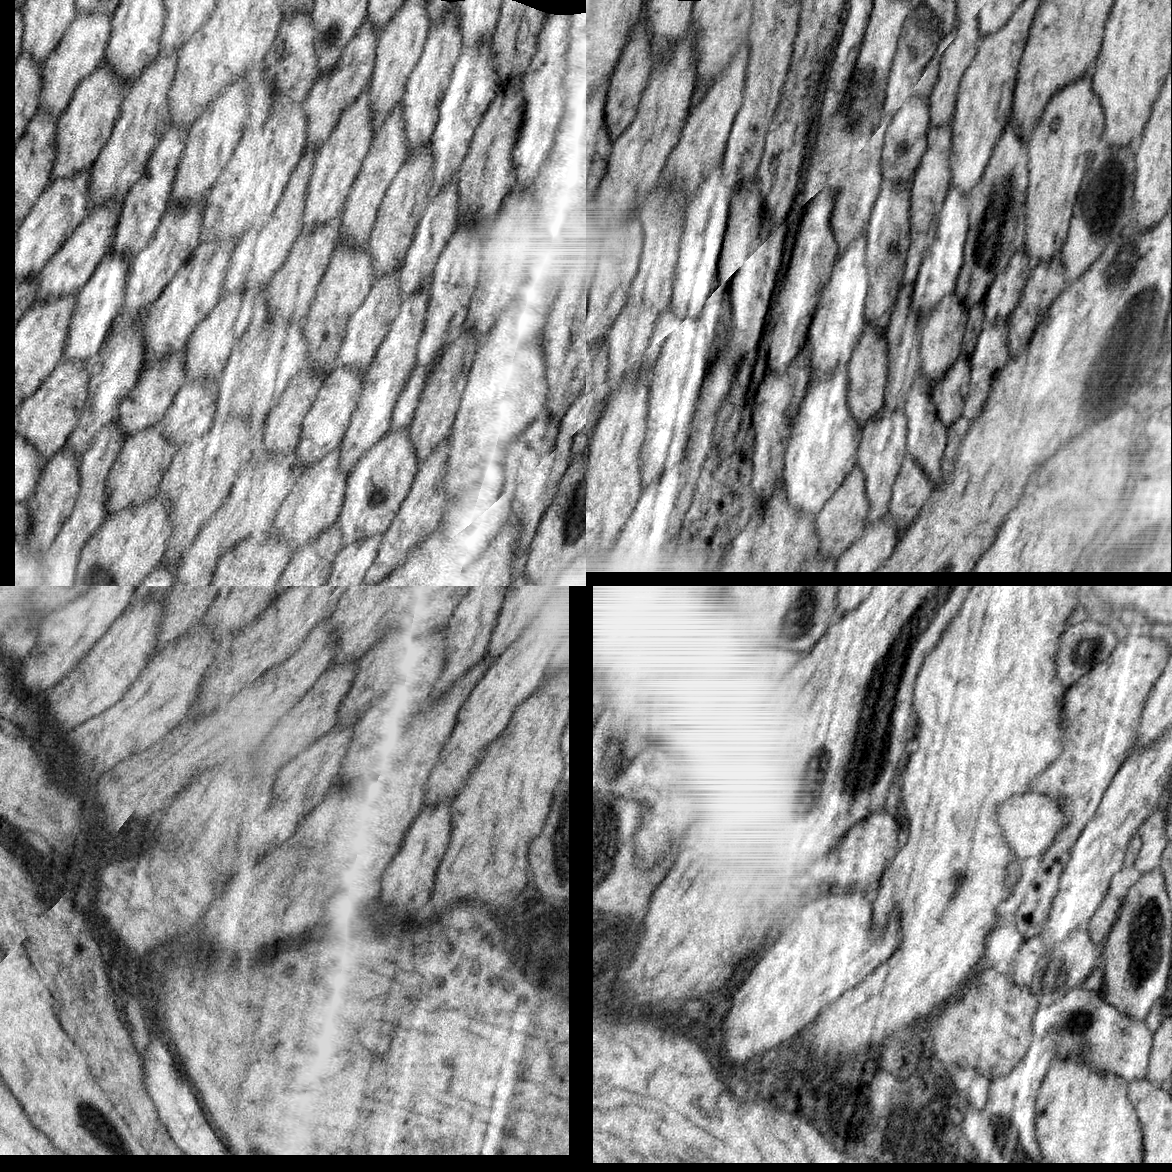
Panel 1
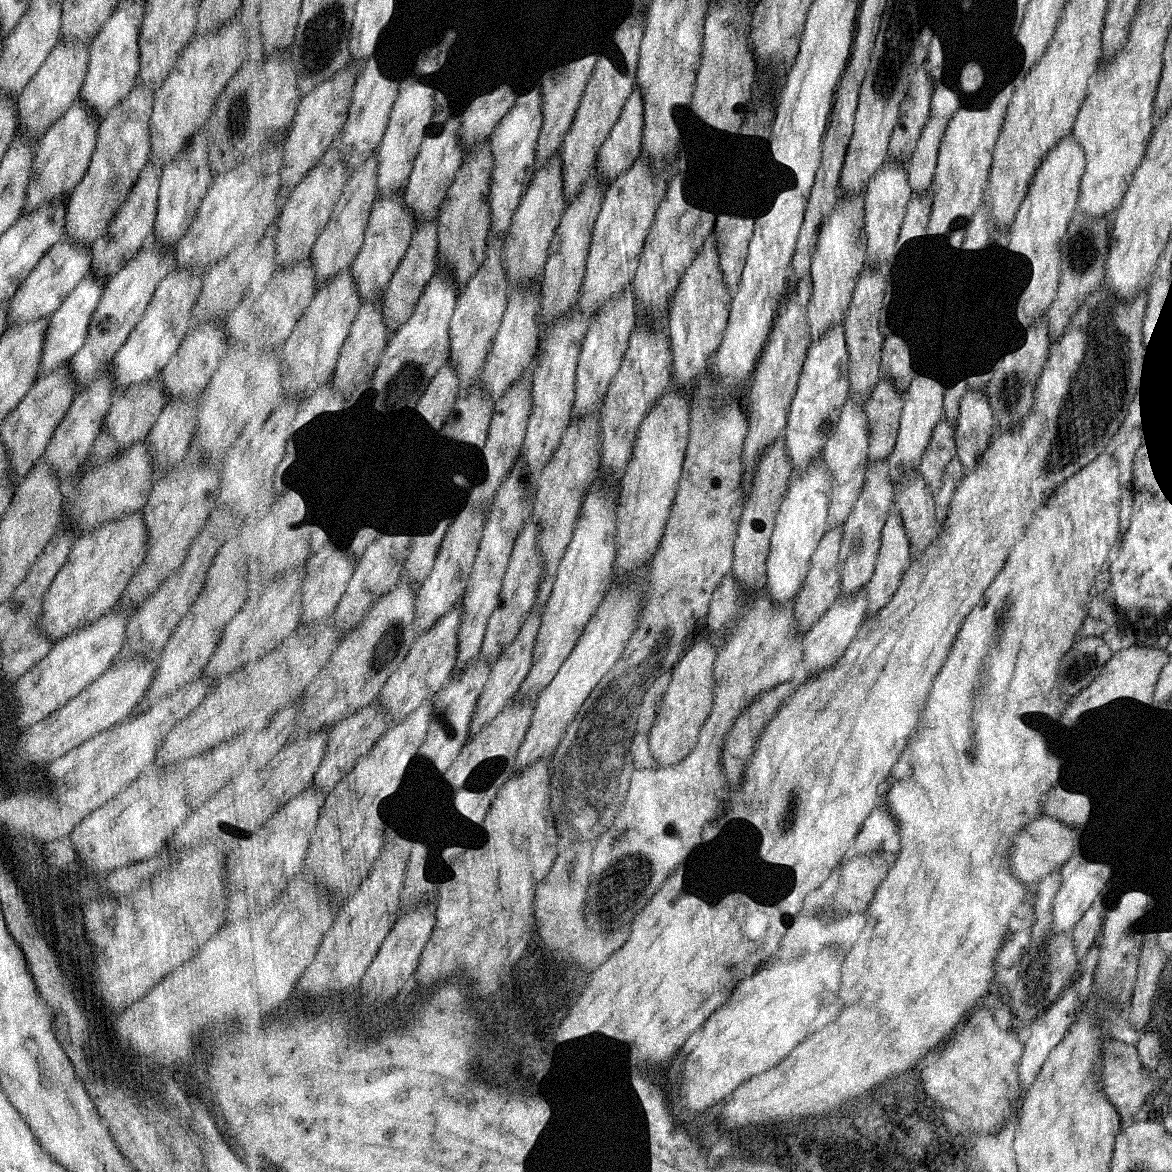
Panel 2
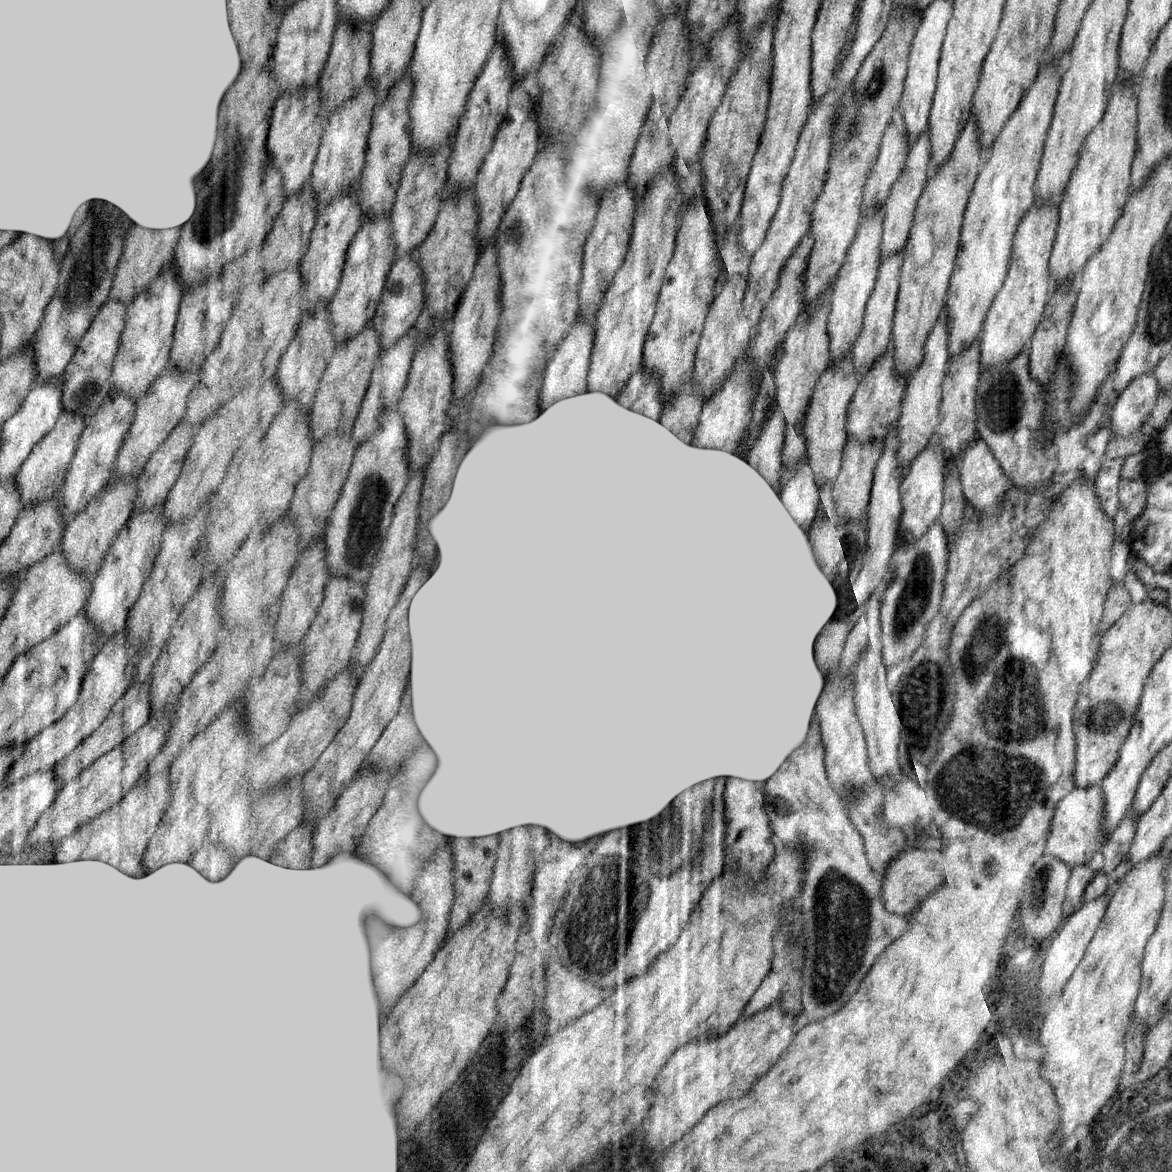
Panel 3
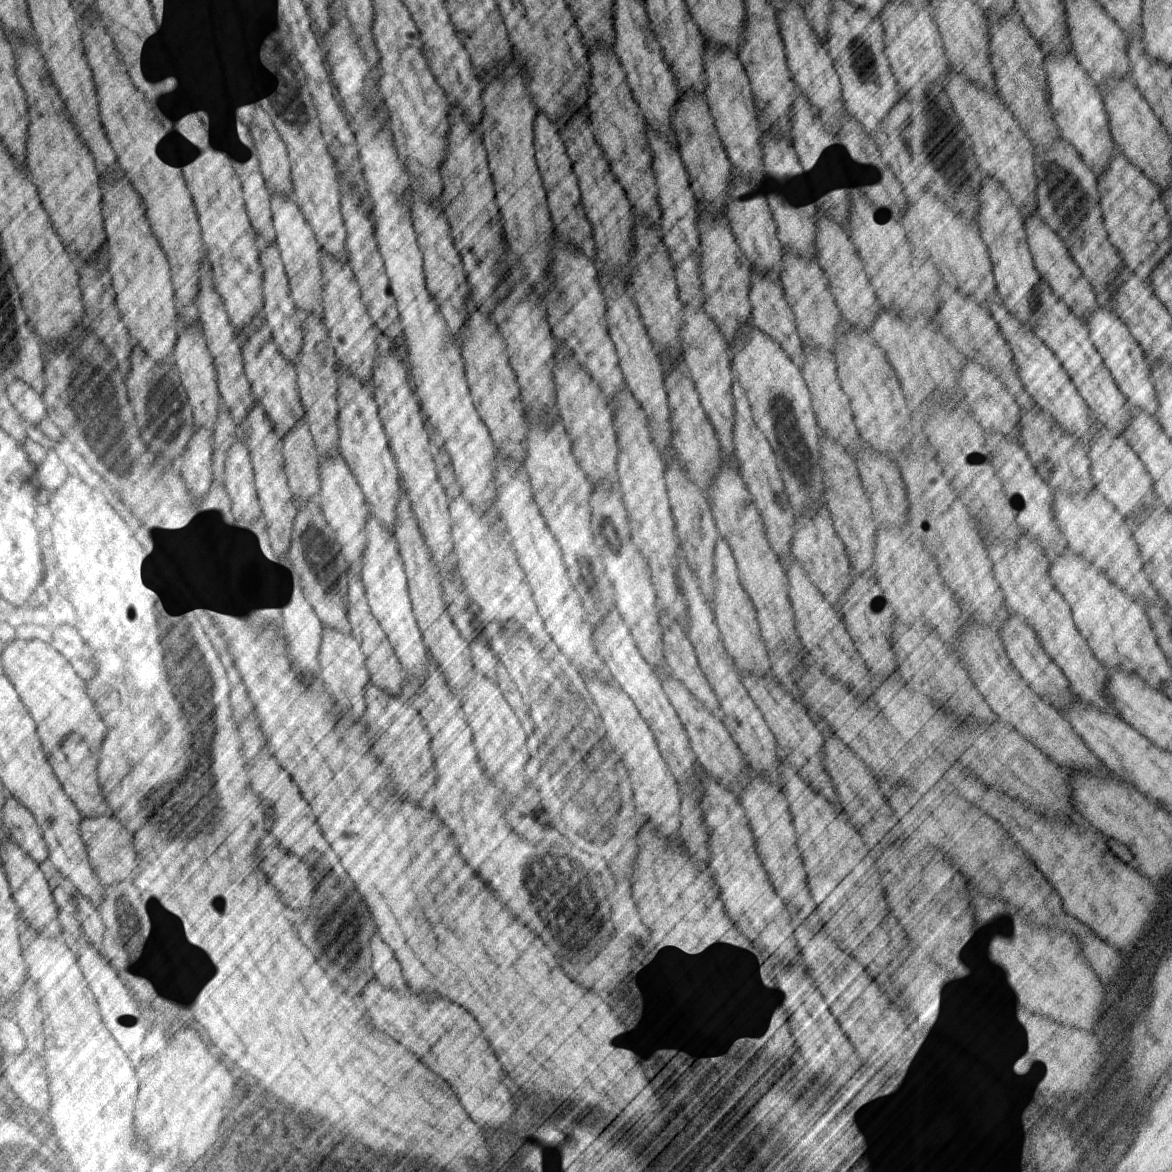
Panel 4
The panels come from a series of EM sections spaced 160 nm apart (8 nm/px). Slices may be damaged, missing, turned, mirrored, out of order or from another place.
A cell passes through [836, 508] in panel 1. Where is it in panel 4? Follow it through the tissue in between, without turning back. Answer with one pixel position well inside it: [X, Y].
[384, 672]

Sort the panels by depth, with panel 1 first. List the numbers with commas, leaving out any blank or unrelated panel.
1, 2, 4, 3

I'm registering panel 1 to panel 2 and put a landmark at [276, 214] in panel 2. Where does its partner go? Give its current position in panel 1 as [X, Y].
[278, 231]

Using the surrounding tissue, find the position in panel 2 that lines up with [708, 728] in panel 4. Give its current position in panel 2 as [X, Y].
[463, 728]

